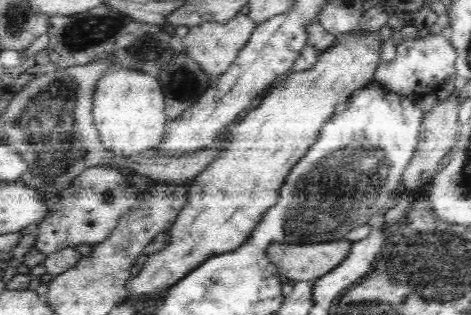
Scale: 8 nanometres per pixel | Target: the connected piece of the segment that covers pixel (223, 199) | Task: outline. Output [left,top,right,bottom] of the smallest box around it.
[126,31,382,297]

